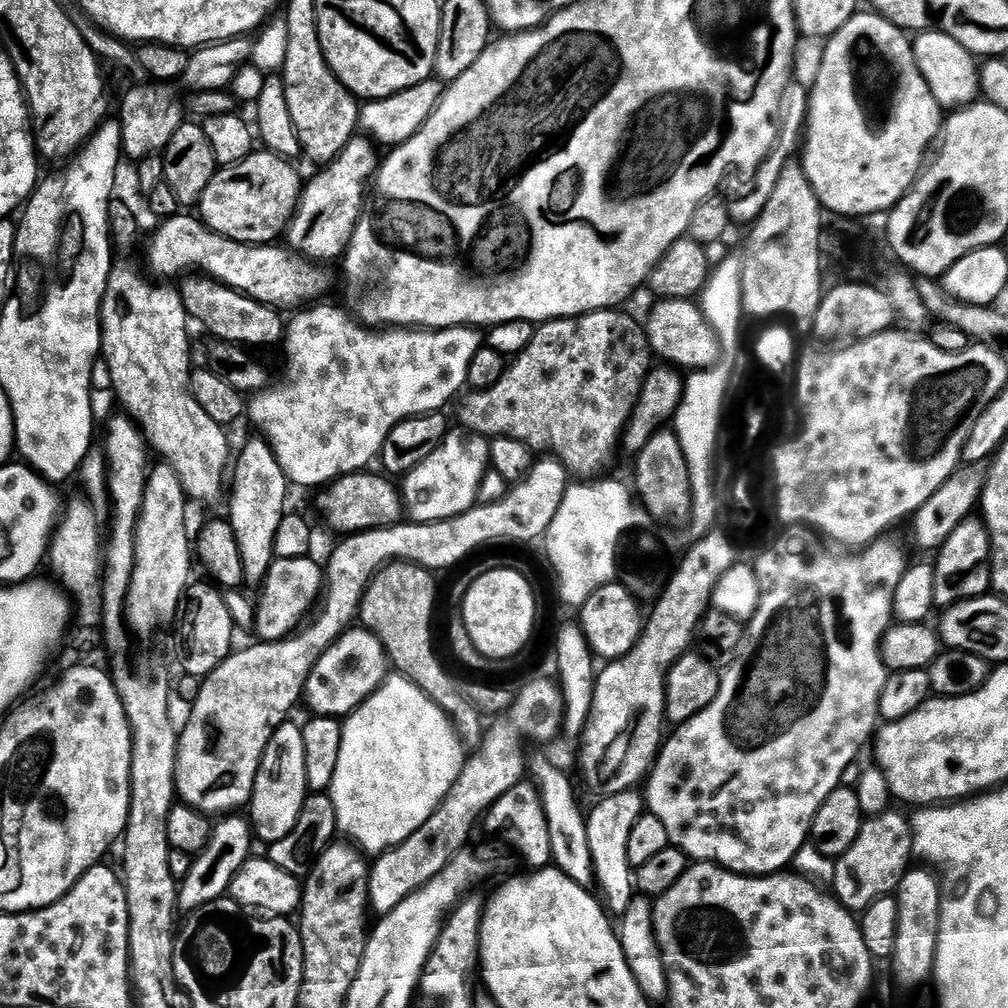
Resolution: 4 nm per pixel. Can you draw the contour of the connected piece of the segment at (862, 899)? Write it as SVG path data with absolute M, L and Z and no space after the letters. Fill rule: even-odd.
M885 810L869 815L858 830L854 842L835 861L831 883L835 899L849 910L865 910L880 896L887 896L899 885L913 859L912 830L907 815ZM858 908L858 909L856 909Z

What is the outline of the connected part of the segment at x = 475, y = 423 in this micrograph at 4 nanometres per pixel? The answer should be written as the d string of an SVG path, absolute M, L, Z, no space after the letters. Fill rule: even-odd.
M601 308L595 312L585 312L582 316L566 316L559 320L549 320L541 323L533 331L532 341L505 367L502 378L498 378L498 382L494 382L494 386L469 391L467 393L469 396L464 401L462 401L463 399L459 401L459 404L461 403L460 420L465 424L461 425L473 433L485 434L490 438L508 436L510 439L516 439L518 442L527 445L532 450L544 448L540 450L549 450L568 466L578 463L580 456L586 455L587 452L610 451L612 443L615 445L621 439L621 428L625 425L637 394L643 385L643 380L646 379L649 369L654 364L654 353L652 347L648 344L648 334L645 325L641 321L639 324L634 317L627 316L626 313L620 311L624 310Z

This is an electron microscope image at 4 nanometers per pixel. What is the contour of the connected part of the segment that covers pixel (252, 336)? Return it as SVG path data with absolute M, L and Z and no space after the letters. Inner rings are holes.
M192 274L181 279L178 291L189 317L195 323L197 320L210 335L216 336L212 338L217 341L241 346L253 346L252 344L279 345L283 341L286 320L285 317L282 318L276 313L279 311L271 304L258 302L246 294L227 288L226 285L220 284L204 274Z

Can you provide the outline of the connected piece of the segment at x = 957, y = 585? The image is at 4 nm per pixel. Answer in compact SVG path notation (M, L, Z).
M976 518L963 520L955 527L946 542L937 551L933 561L934 606L945 608L960 600L987 593L991 585L991 567L987 564L991 557L991 535L983 521Z

